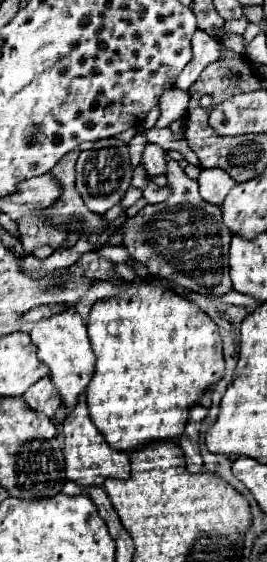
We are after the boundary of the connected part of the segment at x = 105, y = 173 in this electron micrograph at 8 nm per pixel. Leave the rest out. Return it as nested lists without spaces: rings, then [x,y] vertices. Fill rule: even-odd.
[[[104,138],[104,142],[96,142],[94,148],[80,152],[76,160],[76,190],[92,212],[106,214],[112,206],[122,202],[126,190],[130,188],[132,172],[134,166],[130,164],[128,146],[118,138]]]

